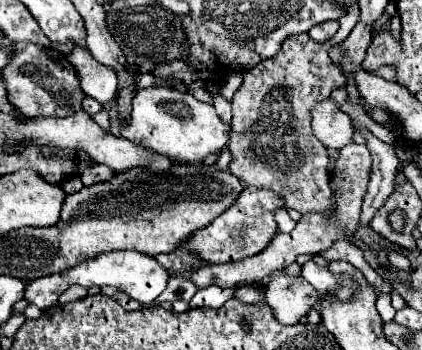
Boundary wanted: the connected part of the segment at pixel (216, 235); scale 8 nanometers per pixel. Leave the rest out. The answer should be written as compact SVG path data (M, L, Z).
M245 187L239 199L227 209L223 215L219 215L211 225L195 231L183 247L203 263L227 263L227 261L237 261L249 255L255 255L267 247L271 237L277 233L277 223L273 219L275 209L285 207L279 195L275 195L271 189L261 189L261 187Z

